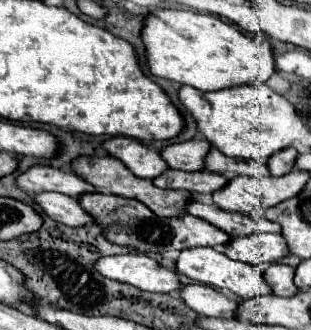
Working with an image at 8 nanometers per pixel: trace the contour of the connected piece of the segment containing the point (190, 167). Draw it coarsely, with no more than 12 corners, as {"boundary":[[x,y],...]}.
{"boundary":[[203,138],[167,146],[161,156],[173,170],[205,170],[211,144]]}

